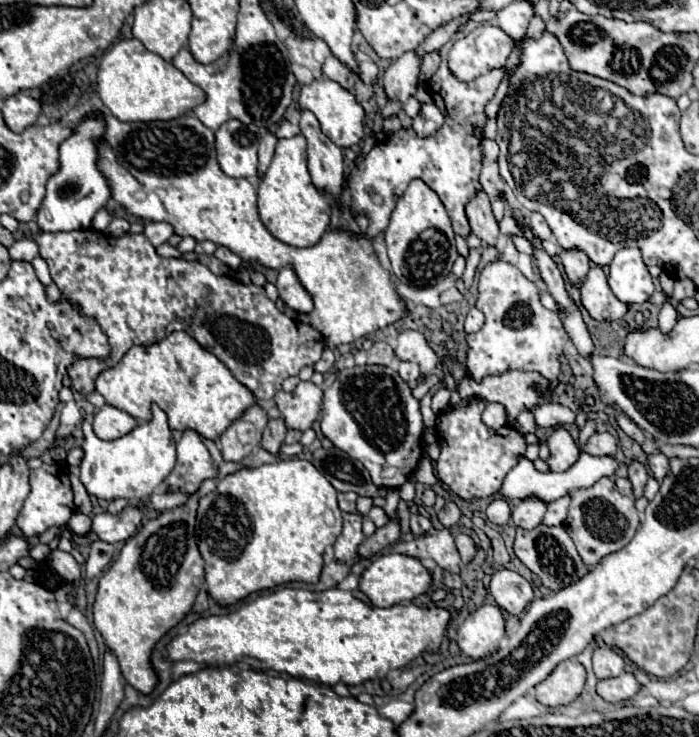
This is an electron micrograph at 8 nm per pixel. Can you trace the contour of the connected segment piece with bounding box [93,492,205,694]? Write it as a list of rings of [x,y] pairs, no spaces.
[[[199,492],[173,510],[147,520],[121,548],[115,562],[103,572],[93,602],[93,624],[115,652],[123,678],[135,690],[151,694],[157,674],[149,664],[155,642],[191,612],[197,592],[203,588],[203,558],[195,540],[195,516]]]

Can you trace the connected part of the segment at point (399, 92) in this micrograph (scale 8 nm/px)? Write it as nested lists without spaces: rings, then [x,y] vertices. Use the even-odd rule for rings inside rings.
[[[415,50],[399,56],[383,74],[387,98],[405,104],[407,98],[411,98],[417,90],[419,72],[421,72],[421,56],[417,56]]]

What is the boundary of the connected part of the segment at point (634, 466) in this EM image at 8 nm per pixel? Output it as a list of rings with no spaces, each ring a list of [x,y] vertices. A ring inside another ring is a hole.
[[[633,460],[629,464],[629,480],[633,484],[633,494],[635,498],[641,498],[643,496],[643,488],[645,488],[645,482],[647,482],[649,474],[647,474],[647,468],[645,464],[641,464],[639,460]]]

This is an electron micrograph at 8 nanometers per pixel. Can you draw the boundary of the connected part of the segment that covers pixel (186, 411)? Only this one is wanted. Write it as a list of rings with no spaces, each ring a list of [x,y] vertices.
[[[171,332],[155,344],[129,348],[119,364],[97,374],[95,390],[107,400],[107,404],[131,414],[137,422],[147,420],[147,416],[151,416],[151,404],[157,402],[159,408],[167,412],[171,430],[183,432],[191,428],[195,432],[203,432],[203,436],[209,440],[217,440],[219,432],[223,432],[223,428],[227,428],[227,424],[231,424],[231,420],[235,420],[235,416],[239,416],[247,404],[255,404],[255,396],[251,396],[251,392],[247,392],[247,388],[243,388],[243,384],[231,376],[227,366],[187,332]]]

